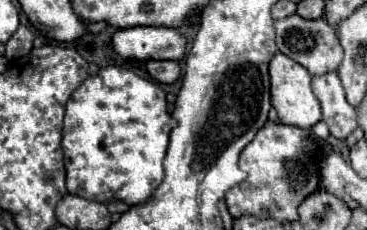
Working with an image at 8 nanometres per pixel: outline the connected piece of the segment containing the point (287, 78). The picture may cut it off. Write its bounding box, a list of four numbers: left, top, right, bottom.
[270,52,322,128]

